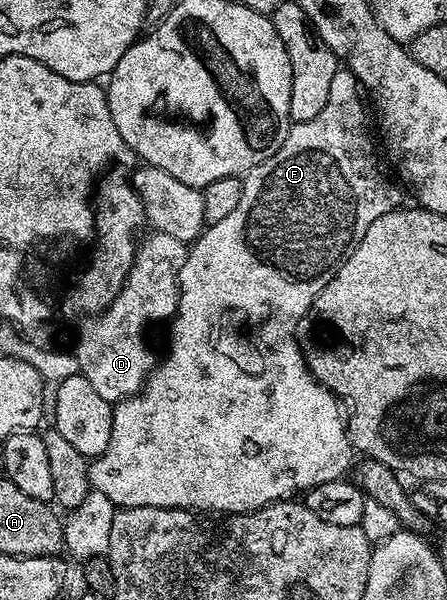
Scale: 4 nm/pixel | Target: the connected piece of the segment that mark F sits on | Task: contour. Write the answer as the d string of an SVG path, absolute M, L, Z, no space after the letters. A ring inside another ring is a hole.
M344 66L338 67L335 78L331 78L331 94L327 106L323 106L323 110L319 110L315 118L293 124L281 149L271 154L271 158L259 162L259 166L255 166L250 172L244 173L241 197L235 210L231 210L227 218L219 218L219 222L208 225L201 235L188 245L185 261L179 270L181 293L177 299L177 312L168 325L169 349L165 352L165 361L162 364L160 361L149 373L149 378L140 392L113 404L111 442L107 450L89 466L90 485L96 491L98 488L110 500L110 505L118 509L159 506L188 508L201 514L240 514L254 512L263 506L274 504L277 500L292 500L298 494L304 494L323 482L342 479L348 473L345 471L349 468L349 459L354 459L355 453L349 442L347 416L343 411L342 401L310 372L306 353L301 353L301 348L297 345L297 323L305 315L310 315L313 303L323 286L327 286L327 282L335 278L339 266L343 266L346 258L359 246L363 234L367 234L367 226L371 226L375 218L402 207L400 190L389 181L388 174L381 169L381 160L377 157L379 144L375 136L373 141L373 136L369 133L369 120L371 124L371 116L363 99L363 89L355 74L351 74ZM228 312L237 312L237 320L228 320L225 317Z

